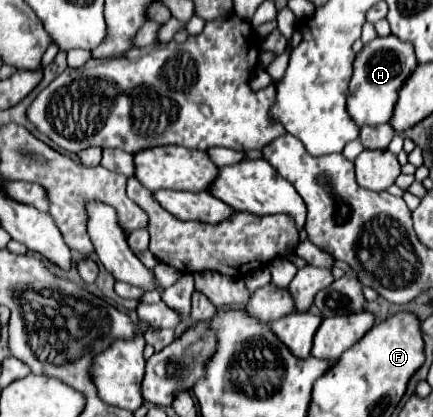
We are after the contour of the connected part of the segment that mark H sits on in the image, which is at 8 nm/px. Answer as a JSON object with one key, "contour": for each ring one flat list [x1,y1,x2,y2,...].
{"contour":[[395,35,377,37,369,45,365,45,355,59,353,77,349,83,347,111,353,117,353,121,359,127,389,123,399,97,399,89,403,87,405,79,413,73,415,67,417,67,417,59,415,59,413,45,407,41,401,41]]}

